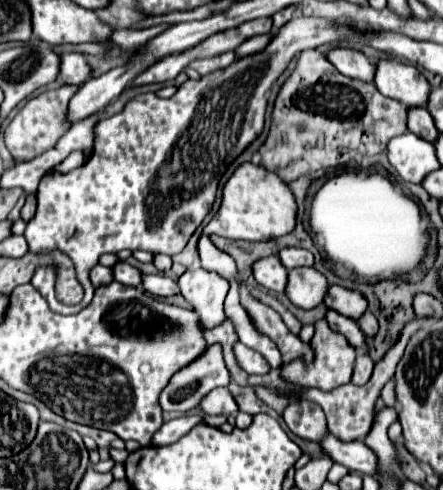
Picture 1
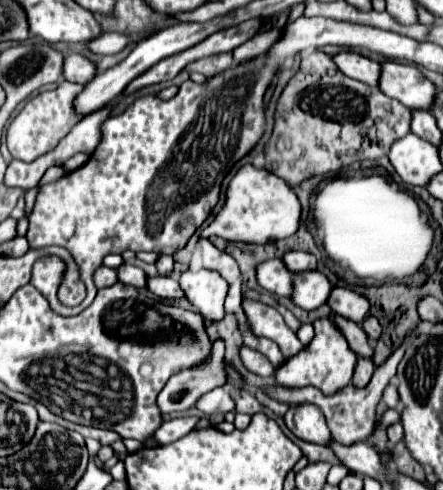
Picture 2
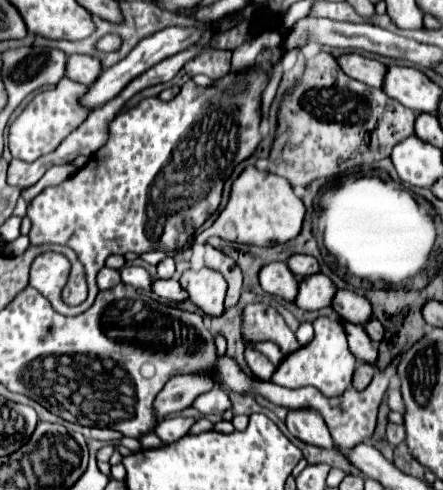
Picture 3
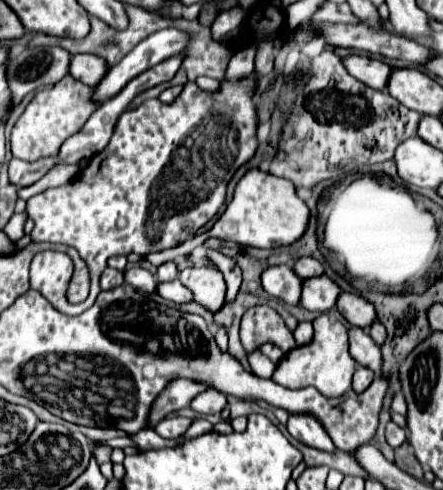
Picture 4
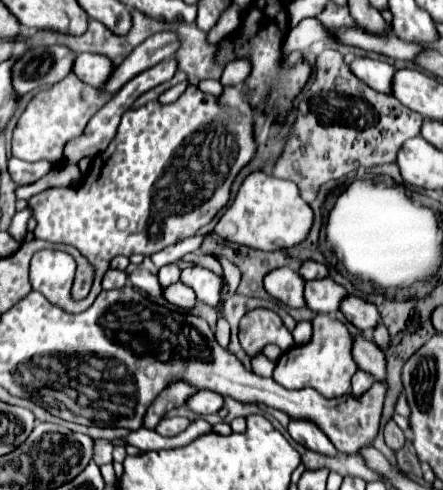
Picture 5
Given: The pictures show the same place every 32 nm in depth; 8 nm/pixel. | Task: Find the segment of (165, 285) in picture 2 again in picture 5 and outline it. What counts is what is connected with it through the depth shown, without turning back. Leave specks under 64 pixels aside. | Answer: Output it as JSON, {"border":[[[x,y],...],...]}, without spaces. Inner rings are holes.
{"border":[[[174,282],[170,286],[164,286],[162,296],[166,302],[180,306],[180,308],[190,308],[196,304],[196,296],[192,296],[192,290],[188,286],[184,286],[182,282]]]}

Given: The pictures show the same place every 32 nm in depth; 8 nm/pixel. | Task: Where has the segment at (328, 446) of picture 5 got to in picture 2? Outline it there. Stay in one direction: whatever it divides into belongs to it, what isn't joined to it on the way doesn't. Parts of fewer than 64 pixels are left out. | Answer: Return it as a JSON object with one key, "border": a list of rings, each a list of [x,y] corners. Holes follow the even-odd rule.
{"border":[[[314,404],[290,406],[288,412],[284,414],[284,422],[294,436],[306,442],[324,444],[324,440],[330,440],[330,430],[326,426],[324,414]]]}

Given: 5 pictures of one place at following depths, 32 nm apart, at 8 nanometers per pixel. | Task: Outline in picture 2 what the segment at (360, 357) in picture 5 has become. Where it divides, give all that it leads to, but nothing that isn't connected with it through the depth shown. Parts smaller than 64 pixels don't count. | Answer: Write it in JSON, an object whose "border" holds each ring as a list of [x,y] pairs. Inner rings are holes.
{"border":[[[332,312],[332,316],[330,316],[330,320],[332,320],[332,324],[334,324],[336,328],[340,328],[340,332],[346,336],[350,348],[352,348],[356,354],[360,354],[360,356],[372,356],[372,346],[370,346],[368,336],[366,336],[366,332],[362,330],[360,324],[356,324],[356,322],[352,322],[352,320],[346,320],[344,316],[338,316],[338,314],[334,314],[334,312]]]}

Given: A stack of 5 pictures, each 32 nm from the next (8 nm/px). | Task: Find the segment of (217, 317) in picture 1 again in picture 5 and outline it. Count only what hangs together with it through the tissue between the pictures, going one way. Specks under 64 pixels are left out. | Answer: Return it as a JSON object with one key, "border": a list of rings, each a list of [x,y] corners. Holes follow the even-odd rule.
{"border":[[[188,266],[182,270],[180,280],[196,292],[196,300],[204,302],[212,308],[218,308],[220,294],[222,294],[222,278],[208,268],[202,266]]]}

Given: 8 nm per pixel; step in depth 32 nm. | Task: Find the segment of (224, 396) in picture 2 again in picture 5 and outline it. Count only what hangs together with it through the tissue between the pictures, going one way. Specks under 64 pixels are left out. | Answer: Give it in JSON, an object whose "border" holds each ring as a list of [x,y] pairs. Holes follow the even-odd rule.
{"border":[[[200,390],[196,396],[192,396],[192,400],[188,400],[188,408],[200,416],[220,412],[222,406],[224,406],[224,396],[212,390]]]}

